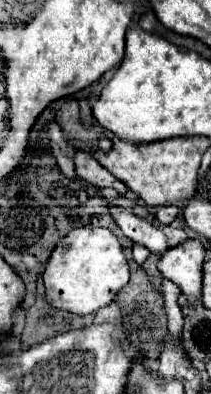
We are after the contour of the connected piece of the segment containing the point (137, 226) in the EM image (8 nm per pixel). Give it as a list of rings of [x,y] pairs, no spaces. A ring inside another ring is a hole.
[[[110,207],[110,213],[112,213],[114,221],[118,223],[118,227],[122,229],[122,233],[128,239],[132,239],[134,243],[144,245],[150,253],[164,255],[170,249],[164,233],[158,227],[154,227],[152,223],[148,223],[146,219],[140,219],[140,217],[136,217],[120,207]]]

